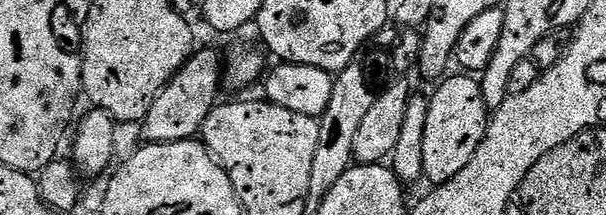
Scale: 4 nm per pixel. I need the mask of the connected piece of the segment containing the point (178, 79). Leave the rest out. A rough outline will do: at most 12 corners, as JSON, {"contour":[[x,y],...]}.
{"contour":[[199,47],[141,121],[142,140],[193,140],[219,103],[224,60]]}

